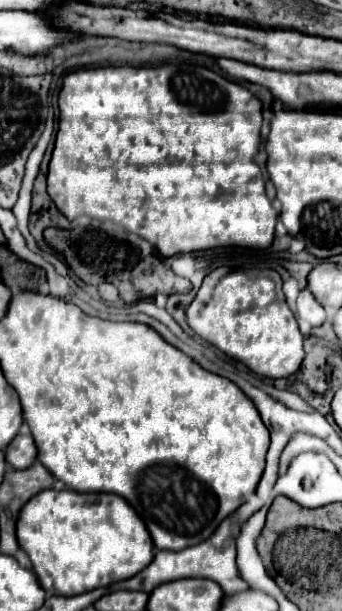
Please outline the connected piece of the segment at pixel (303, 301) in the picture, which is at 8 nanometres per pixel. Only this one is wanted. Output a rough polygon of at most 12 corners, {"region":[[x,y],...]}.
{"region":[[308,289],[296,299],[296,315],[312,327],[326,321],[324,307]]}

